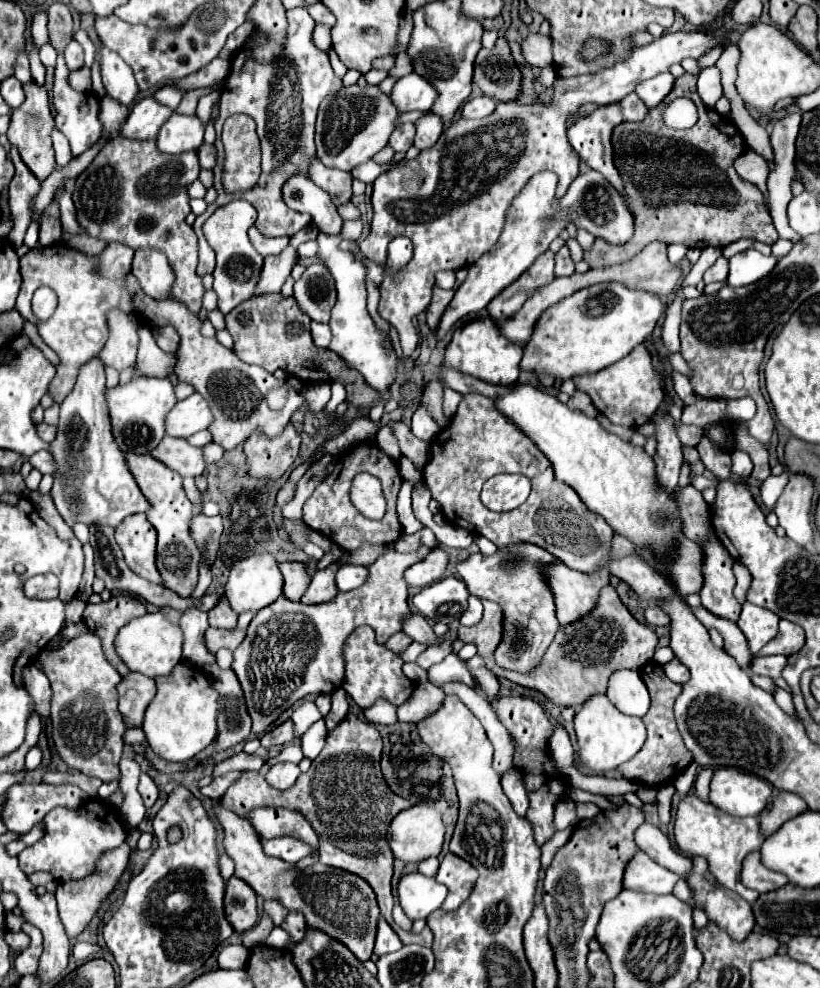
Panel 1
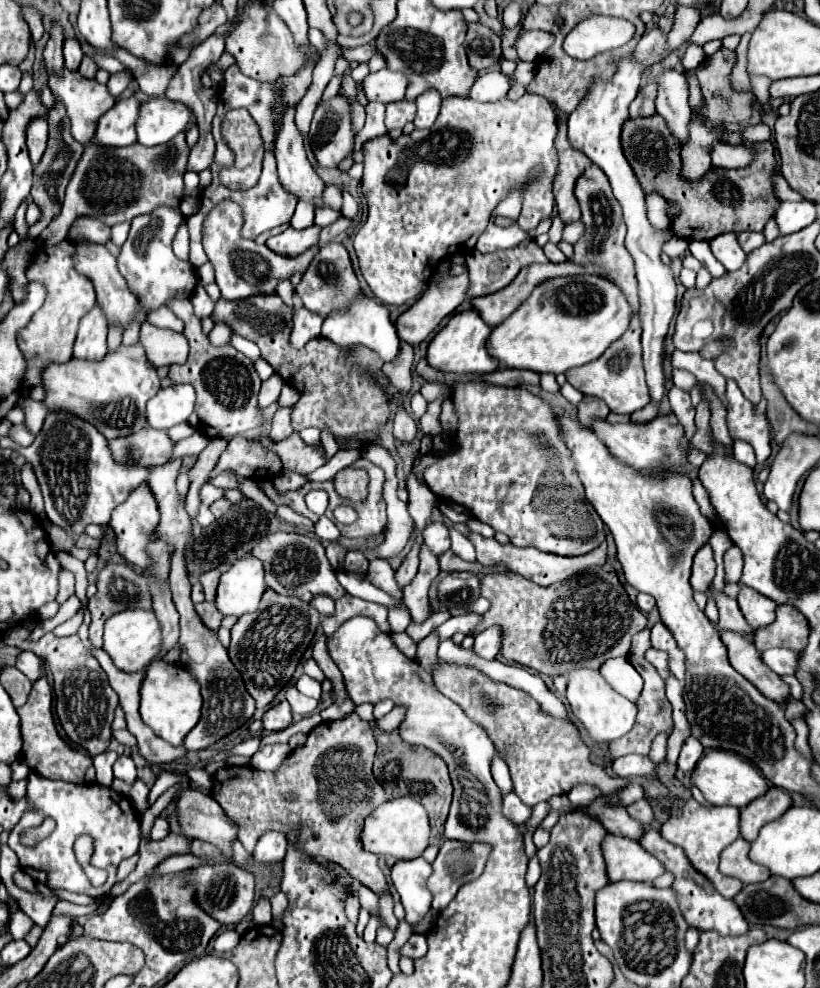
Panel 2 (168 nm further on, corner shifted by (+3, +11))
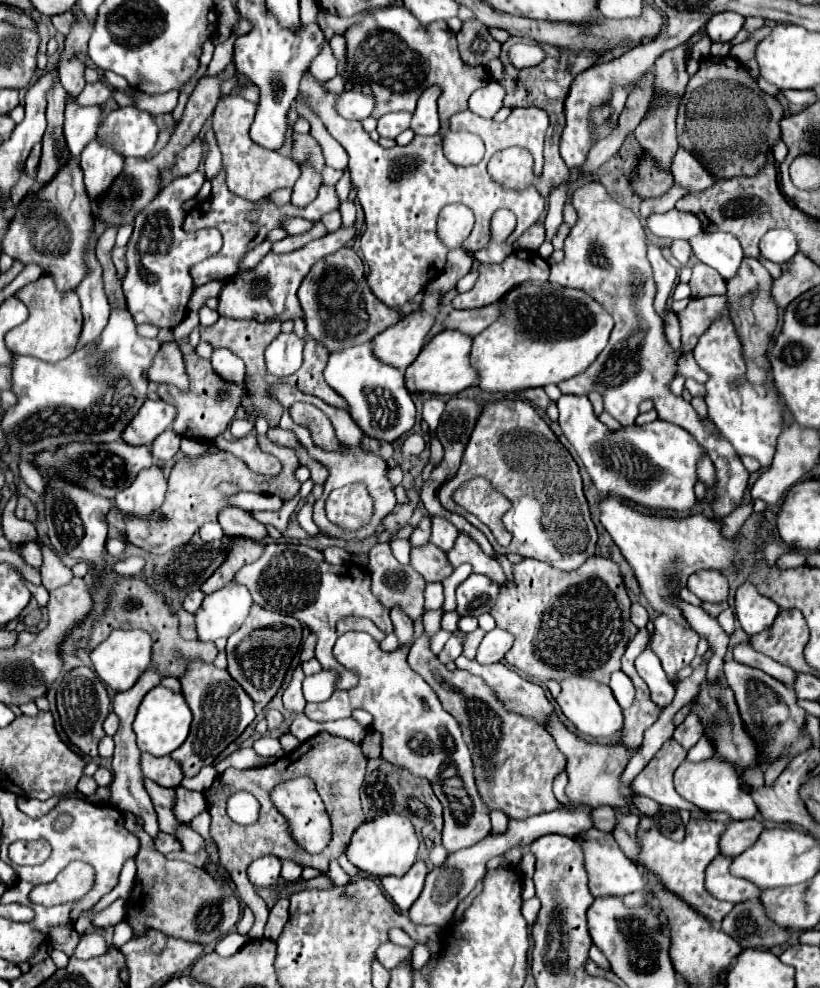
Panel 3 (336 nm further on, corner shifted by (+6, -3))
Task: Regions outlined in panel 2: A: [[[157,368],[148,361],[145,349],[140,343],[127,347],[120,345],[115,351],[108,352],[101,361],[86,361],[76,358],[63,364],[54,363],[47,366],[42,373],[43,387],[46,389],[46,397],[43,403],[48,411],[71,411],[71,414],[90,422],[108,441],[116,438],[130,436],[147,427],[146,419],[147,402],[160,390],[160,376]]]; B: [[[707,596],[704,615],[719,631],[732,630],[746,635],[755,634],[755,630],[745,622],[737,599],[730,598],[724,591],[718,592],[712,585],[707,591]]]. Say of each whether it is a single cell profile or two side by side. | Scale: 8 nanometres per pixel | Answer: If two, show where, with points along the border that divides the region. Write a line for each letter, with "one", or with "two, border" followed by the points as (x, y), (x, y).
A: one
B: two, border (709, 591), (718, 610), (717, 626)

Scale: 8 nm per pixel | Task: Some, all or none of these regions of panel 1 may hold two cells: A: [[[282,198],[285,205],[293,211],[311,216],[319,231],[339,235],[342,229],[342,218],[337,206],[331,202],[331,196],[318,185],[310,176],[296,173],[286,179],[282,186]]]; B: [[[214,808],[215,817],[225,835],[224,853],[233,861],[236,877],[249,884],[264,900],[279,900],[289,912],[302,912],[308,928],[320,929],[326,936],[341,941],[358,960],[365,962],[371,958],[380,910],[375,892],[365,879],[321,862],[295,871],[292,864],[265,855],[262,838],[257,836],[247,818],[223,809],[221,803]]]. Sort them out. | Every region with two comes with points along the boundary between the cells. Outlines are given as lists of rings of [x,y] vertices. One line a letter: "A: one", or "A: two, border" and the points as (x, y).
A: one
B: one

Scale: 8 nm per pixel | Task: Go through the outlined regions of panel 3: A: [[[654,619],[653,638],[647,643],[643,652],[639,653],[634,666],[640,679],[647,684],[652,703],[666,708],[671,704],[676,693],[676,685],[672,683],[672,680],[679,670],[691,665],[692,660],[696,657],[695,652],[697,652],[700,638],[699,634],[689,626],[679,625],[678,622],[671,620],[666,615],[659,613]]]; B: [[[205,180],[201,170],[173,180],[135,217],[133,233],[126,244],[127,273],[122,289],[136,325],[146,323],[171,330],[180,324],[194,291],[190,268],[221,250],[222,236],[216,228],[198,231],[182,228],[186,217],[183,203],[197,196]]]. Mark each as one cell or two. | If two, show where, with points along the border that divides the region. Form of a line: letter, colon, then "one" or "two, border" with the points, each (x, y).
A: two, border (651, 640), (652, 651), (658, 657), (664, 672), (671, 680)
B: one

